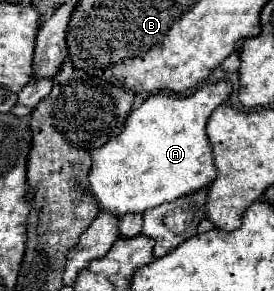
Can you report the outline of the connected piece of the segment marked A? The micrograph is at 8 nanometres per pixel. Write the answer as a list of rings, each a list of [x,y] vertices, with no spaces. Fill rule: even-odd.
[[[222,80],[222,82],[218,82],[218,84],[200,86],[200,88],[196,88],[190,96],[172,96],[172,94],[154,94],[154,96],[148,96],[138,108],[132,110],[132,114],[126,118],[126,124],[124,124],[124,128],[122,128],[122,132],[120,132],[118,136],[112,136],[104,146],[100,146],[100,148],[96,148],[96,150],[90,150],[92,168],[90,168],[88,178],[86,178],[86,180],[88,180],[88,188],[80,188],[80,192],[82,192],[82,194],[90,194],[90,196],[100,204],[100,210],[110,212],[112,216],[124,216],[124,214],[142,214],[142,212],[146,212],[148,208],[156,208],[156,206],[160,206],[160,204],[164,204],[164,202],[174,202],[174,200],[178,200],[178,198],[182,198],[182,196],[188,196],[188,194],[192,194],[192,192],[198,192],[198,190],[206,188],[206,186],[216,178],[216,168],[214,168],[214,162],[212,162],[212,146],[210,146],[210,142],[208,142],[208,136],[206,136],[206,120],[208,120],[210,114],[218,108],[218,104],[222,104],[222,102],[228,98],[230,90],[232,90],[232,86],[230,86],[226,80]]]

